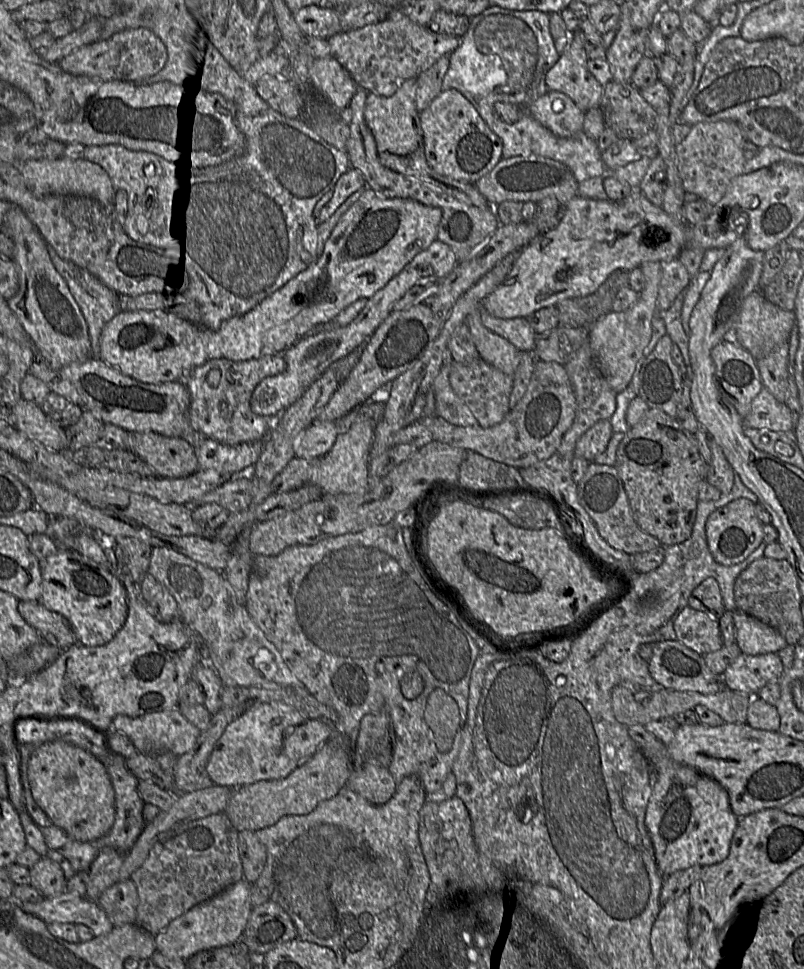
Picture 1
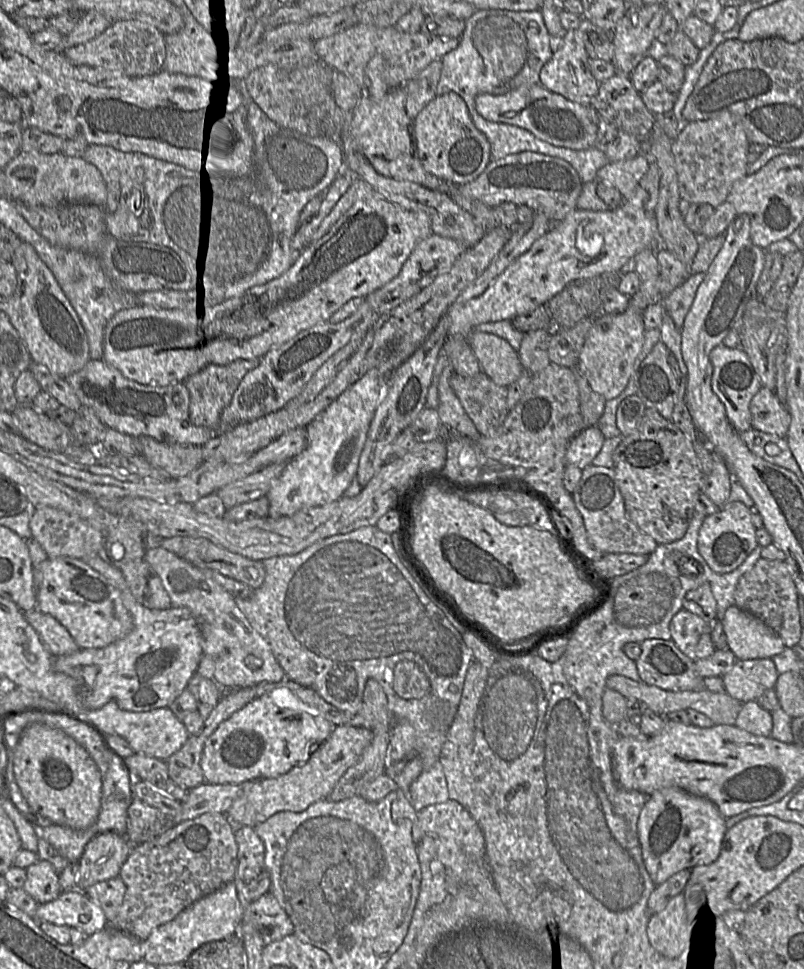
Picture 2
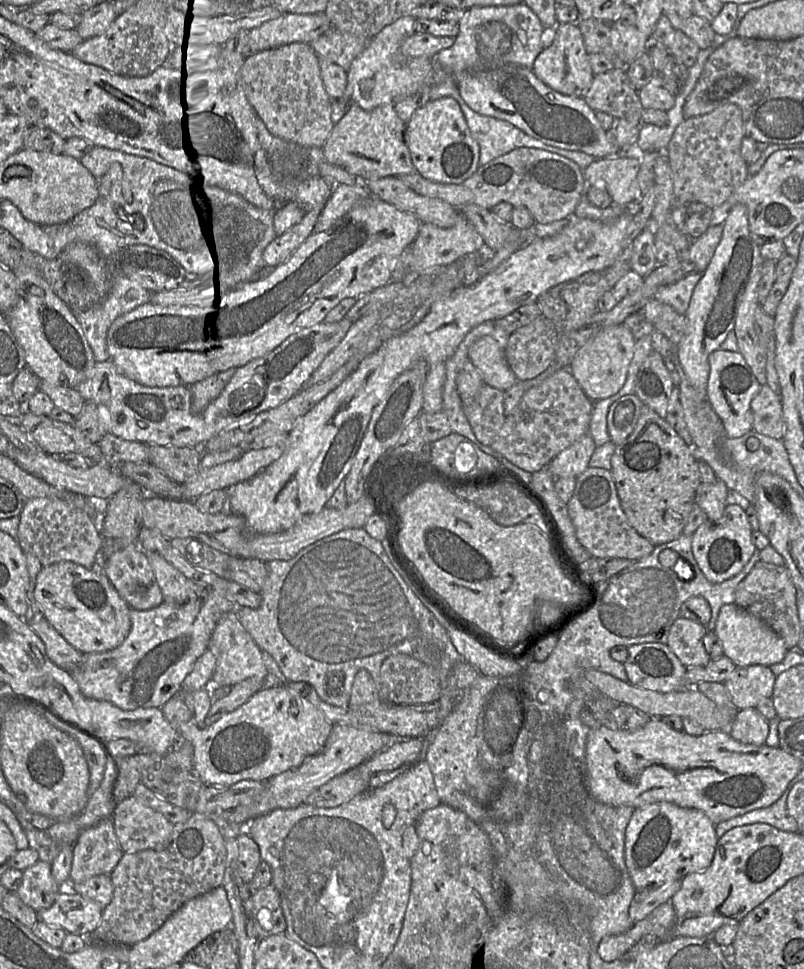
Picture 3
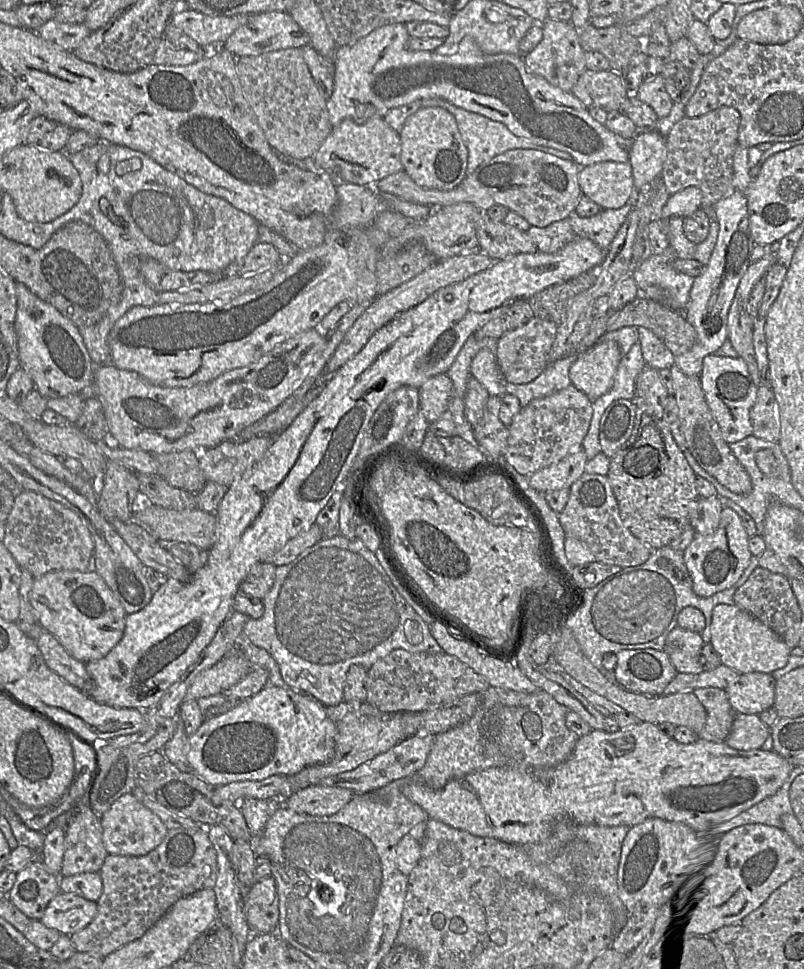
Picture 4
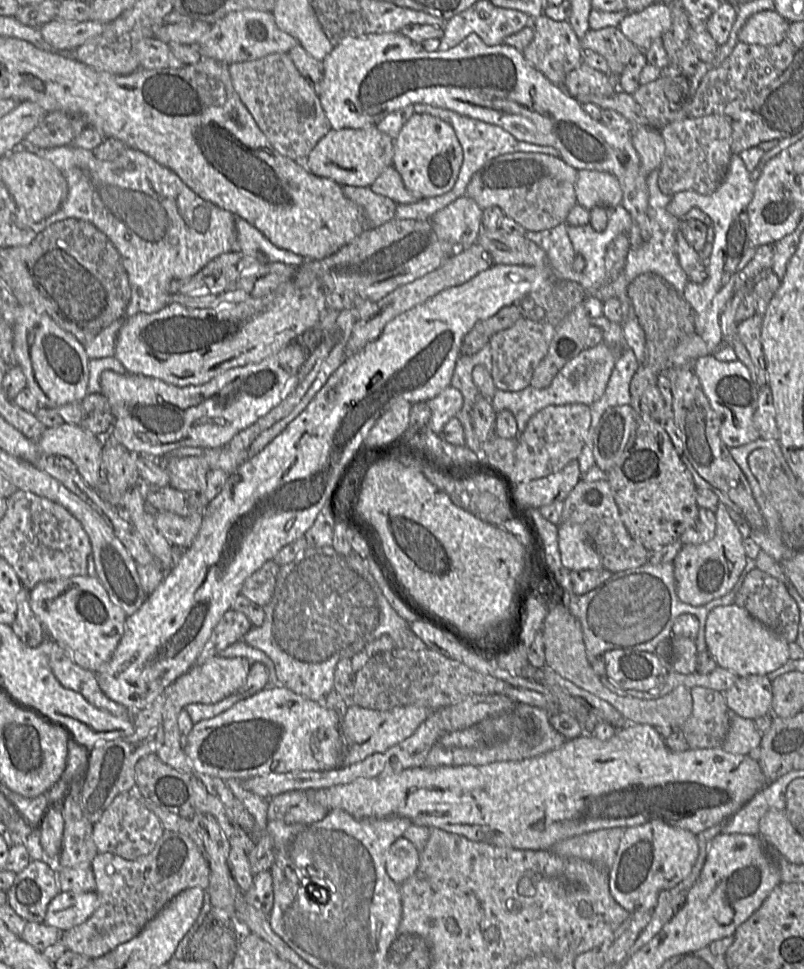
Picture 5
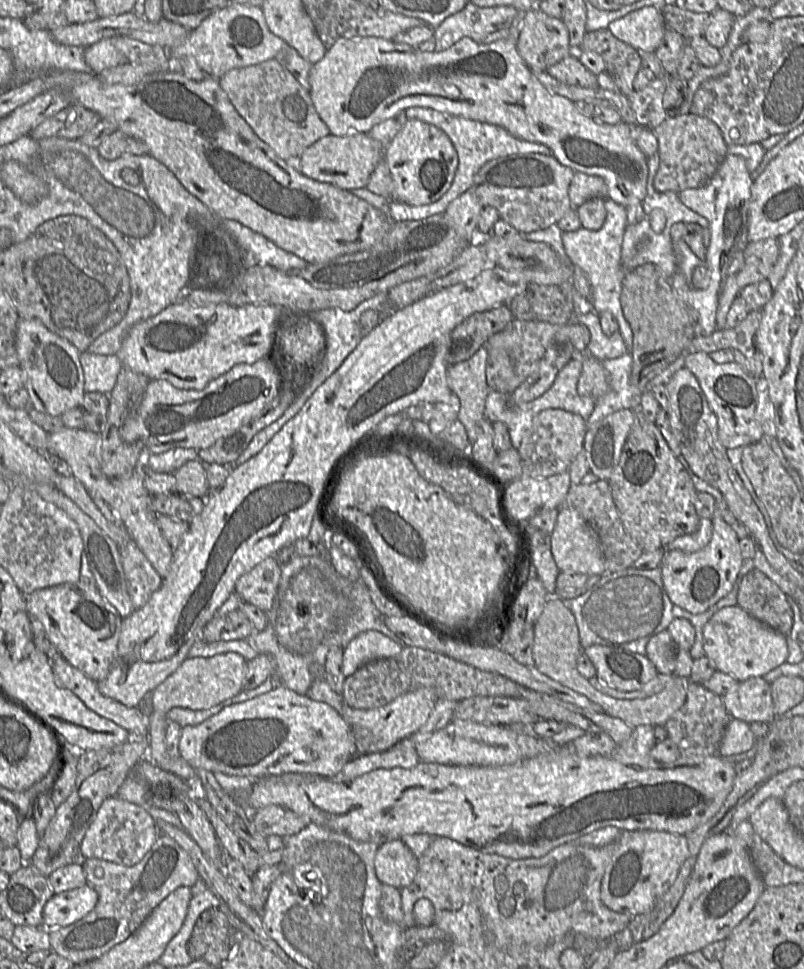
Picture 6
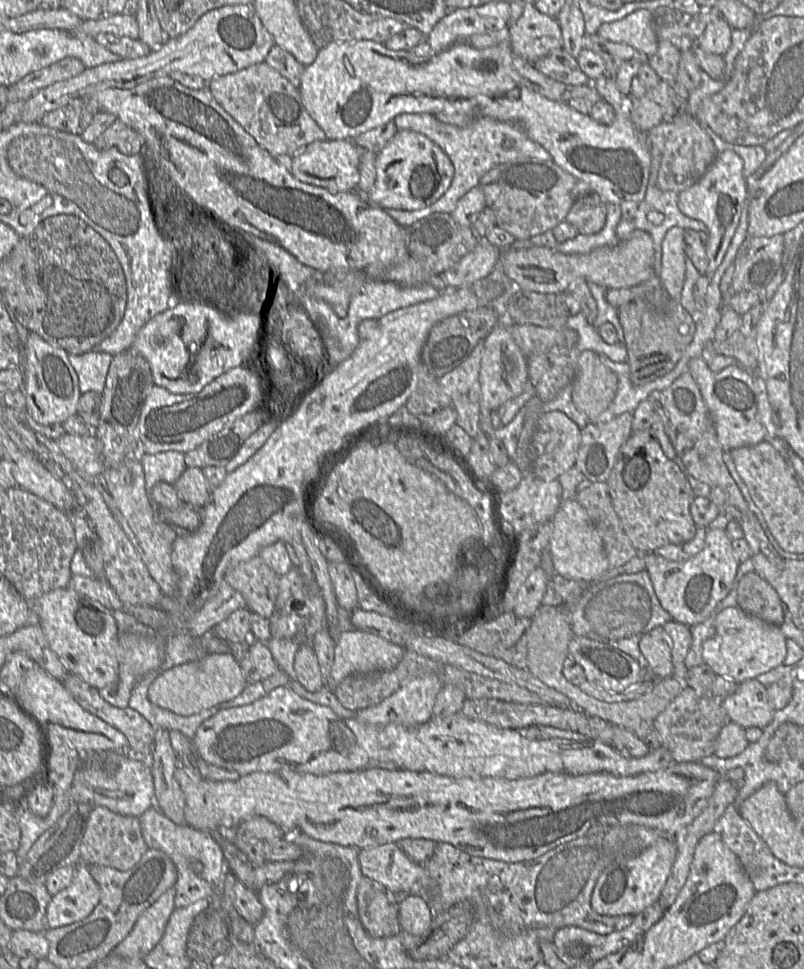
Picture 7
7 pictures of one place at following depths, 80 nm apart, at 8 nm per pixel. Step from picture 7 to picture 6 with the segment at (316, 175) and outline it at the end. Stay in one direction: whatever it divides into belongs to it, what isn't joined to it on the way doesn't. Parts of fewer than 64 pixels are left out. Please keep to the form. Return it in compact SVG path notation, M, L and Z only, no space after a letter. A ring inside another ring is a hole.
M350 133L345 136L329 134L305 149L300 156L300 172L310 179L347 191L365 188L371 173L383 160L383 153L381 143L367 133Z

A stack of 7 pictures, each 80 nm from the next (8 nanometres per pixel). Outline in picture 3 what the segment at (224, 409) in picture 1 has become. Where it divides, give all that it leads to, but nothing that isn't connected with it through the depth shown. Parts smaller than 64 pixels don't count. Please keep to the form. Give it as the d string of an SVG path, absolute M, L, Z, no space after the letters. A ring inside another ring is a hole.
M237 368L216 373L202 381L189 386L192 394L191 411L202 413L214 401L229 383Z

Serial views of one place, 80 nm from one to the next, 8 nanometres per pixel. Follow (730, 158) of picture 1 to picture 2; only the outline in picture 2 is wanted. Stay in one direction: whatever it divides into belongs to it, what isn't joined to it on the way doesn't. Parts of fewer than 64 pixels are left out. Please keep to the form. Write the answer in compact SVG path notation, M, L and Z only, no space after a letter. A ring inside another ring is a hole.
M730 112L685 123L672 142L680 198L691 204L708 203L714 208L722 204L734 183L747 175L749 144L740 119Z

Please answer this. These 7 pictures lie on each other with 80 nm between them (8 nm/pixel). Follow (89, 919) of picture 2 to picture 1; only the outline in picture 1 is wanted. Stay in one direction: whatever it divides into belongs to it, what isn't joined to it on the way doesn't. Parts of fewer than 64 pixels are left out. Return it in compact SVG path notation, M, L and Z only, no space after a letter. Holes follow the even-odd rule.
M66 891L55 897L44 898L41 902L18 904L23 911L38 917L46 924L84 924L93 931L94 936L108 934L114 927L96 902Z

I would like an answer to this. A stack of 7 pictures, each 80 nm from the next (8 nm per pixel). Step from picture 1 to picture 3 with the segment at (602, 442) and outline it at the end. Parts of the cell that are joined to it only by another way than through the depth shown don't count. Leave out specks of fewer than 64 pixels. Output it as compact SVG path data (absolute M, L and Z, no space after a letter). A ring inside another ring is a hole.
M587 433L560 452L548 464L548 468L556 478L578 477L589 467L588 463L595 449L595 442Z

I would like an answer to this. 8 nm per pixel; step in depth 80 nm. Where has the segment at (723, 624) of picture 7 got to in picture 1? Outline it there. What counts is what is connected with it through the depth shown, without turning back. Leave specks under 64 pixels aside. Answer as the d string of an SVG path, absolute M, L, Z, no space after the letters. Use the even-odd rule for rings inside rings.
M738 609L733 611L733 623L735 643L741 653L777 653L787 645L785 639L774 628Z

